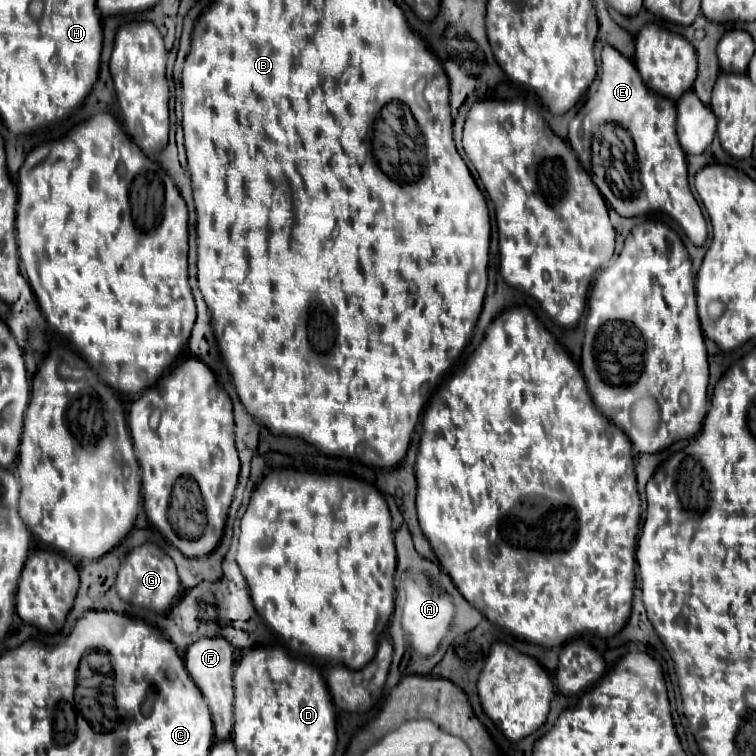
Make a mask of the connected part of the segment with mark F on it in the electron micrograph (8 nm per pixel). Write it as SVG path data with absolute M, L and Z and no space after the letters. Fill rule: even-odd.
M221 636L199 638L197 642L193 642L189 646L189 650L185 654L185 668L209 704L215 738L229 740L231 732L233 732L233 670L235 670L233 646Z

